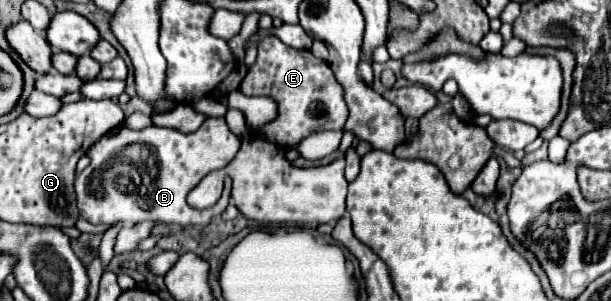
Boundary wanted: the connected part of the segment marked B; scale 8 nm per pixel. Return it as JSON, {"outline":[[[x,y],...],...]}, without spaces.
{"outline":[[[224,117],[206,119],[198,131],[188,133],[188,135],[184,135],[176,129],[156,127],[156,125],[150,125],[140,131],[132,131],[132,129],[124,127],[116,137],[100,139],[88,151],[88,157],[92,161],[76,179],[76,195],[78,195],[78,205],[82,211],[82,217],[94,225],[100,225],[100,223],[104,223],[104,225],[114,225],[114,223],[136,225],[136,223],[144,223],[144,221],[154,221],[154,223],[168,223],[168,225],[182,225],[182,227],[186,227],[186,225],[204,227],[226,209],[230,189],[232,189],[232,179],[226,177],[224,193],[222,193],[220,201],[210,209],[202,209],[202,211],[190,209],[190,205],[186,203],[186,195],[190,189],[194,189],[200,183],[200,179],[204,175],[208,175],[214,169],[224,169],[236,157],[238,149],[240,149],[240,137],[236,137],[226,127]]]}

